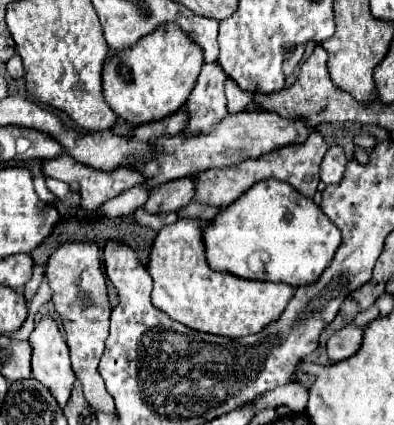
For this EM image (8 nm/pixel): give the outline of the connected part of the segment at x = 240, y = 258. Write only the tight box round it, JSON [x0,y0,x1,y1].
[203,180,341,288]

